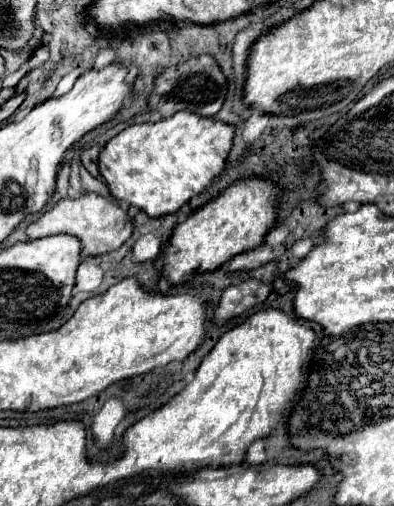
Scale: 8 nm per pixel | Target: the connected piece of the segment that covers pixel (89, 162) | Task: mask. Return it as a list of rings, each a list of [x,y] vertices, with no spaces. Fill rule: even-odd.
[[[92,146],[92,148],[86,148],[86,150],[82,152],[82,156],[80,156],[82,166],[84,166],[92,176],[98,176],[98,168],[96,168],[98,152],[100,152],[100,148],[98,148],[98,146]]]

